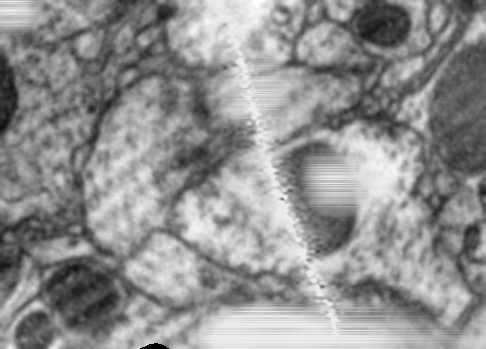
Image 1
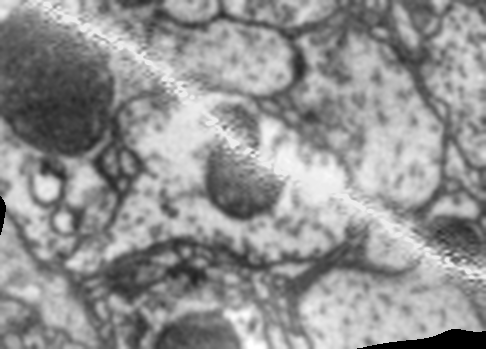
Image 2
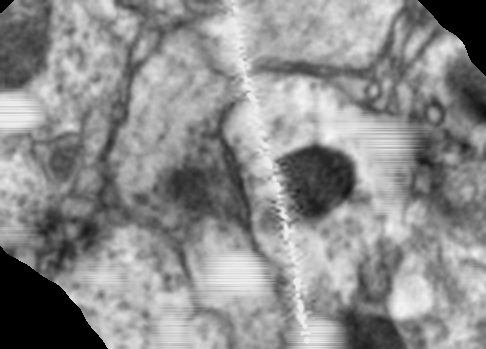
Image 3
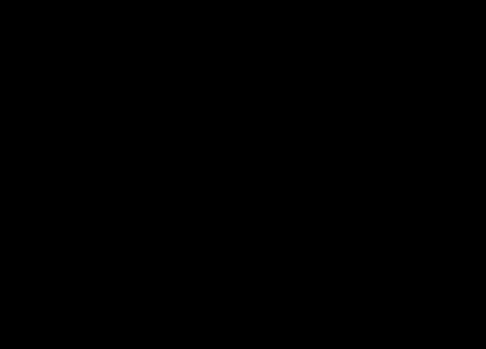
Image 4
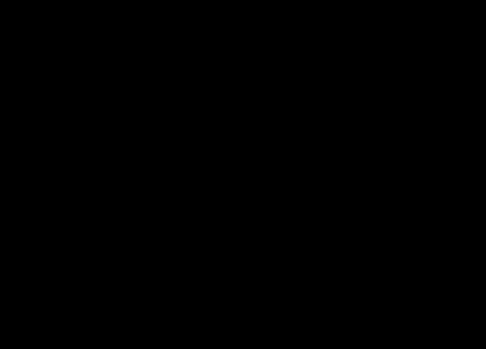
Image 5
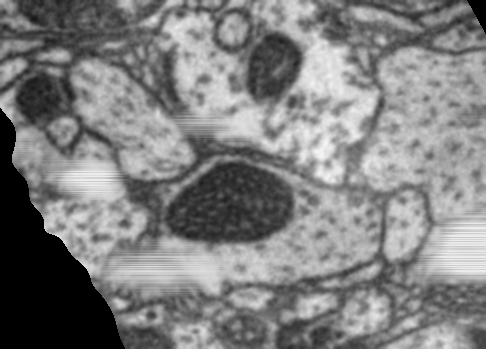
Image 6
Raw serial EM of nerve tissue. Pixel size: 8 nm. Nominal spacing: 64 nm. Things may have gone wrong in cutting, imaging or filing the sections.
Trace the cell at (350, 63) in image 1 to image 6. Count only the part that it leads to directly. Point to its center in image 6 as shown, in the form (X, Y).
(95, 157)

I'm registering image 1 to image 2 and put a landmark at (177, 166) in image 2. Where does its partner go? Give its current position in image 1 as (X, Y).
(380, 200)

